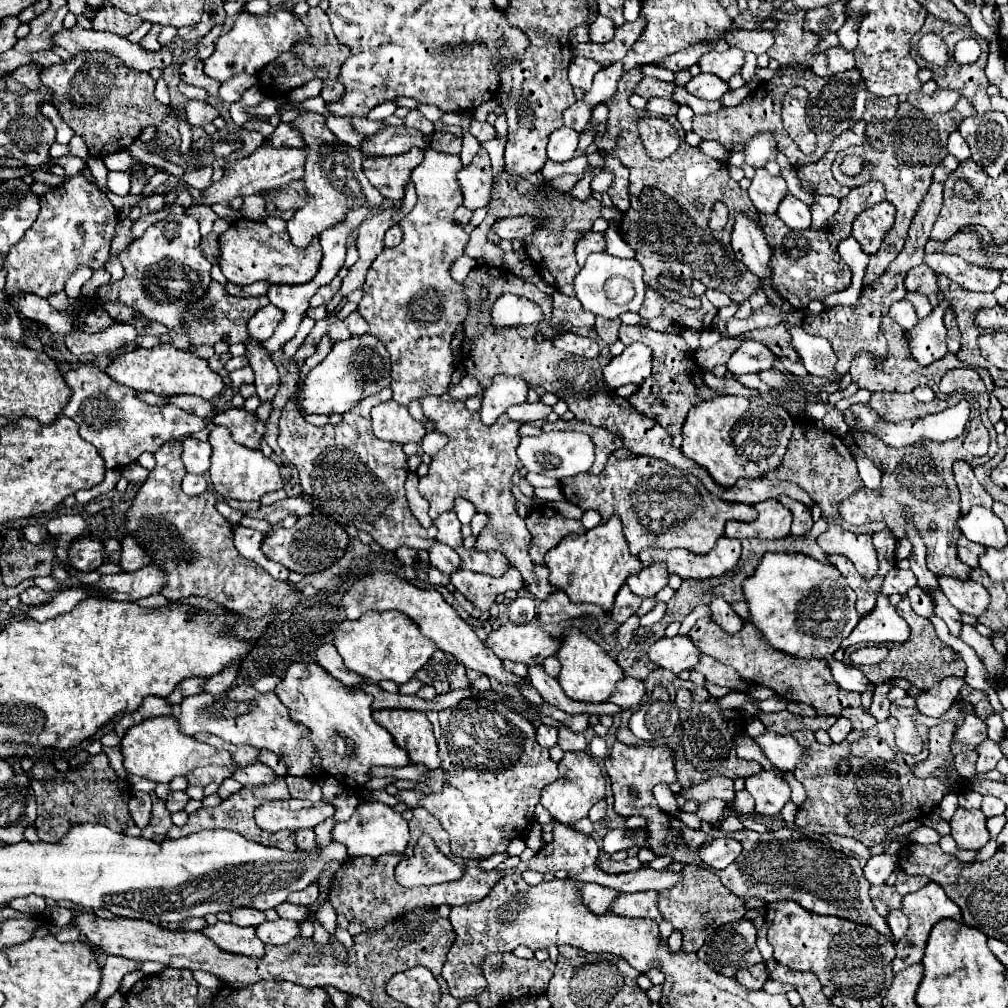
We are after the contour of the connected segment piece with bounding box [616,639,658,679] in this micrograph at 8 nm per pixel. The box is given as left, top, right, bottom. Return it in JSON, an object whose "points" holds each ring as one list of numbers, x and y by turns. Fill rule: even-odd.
{"points":[[634,639,634,645,630,645,626,651,620,651,620,655,618,655,616,661,618,661,618,665,622,667,622,671,624,671,626,677,646,679,648,673,654,671,658,665,652,663,644,651,636,651,636,649,634,649,636,645,638,645,638,643,636,643,636,639]]}

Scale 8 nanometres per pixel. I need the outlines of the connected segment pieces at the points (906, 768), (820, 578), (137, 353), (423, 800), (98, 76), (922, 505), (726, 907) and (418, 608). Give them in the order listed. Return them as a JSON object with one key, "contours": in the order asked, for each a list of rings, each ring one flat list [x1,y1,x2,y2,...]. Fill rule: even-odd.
{"contours":[[[894,719,876,723,872,729,868,729,868,735,876,735,880,739,884,739,894,751,896,751,896,759,892,763,868,763,868,765,850,765,850,773,848,775,836,775,834,767,836,763,848,753,844,743,840,745,822,745,816,741,812,731,796,731,792,733,792,737,796,741,800,741,800,745,804,747,804,763,800,763,800,767,796,769,794,777,806,787,808,799,802,803,802,807,796,813,794,823,798,825,800,831,806,833,836,833,836,835,844,835,862,841,866,847,874,847,882,841,888,839,888,833,912,819,924,819,928,817,942,801,944,795,948,795,948,779,950,773,948,769,936,769,930,777,920,779,914,775,914,765,922,763,928,757,928,747,924,747,924,751,916,757,910,757,902,751,896,749,894,743],[850,811,860,811,866,815,866,827,864,831,858,831,848,815]],[[766,553,756,571,742,583,742,589,750,611,746,623,760,631,764,643,798,659,824,659,830,663,834,681,842,689,866,691,870,683,866,675,858,667,850,667,834,657,842,639,860,621,854,609,856,593,834,565,824,565,802,553]],[[160,343,152,349,136,347,134,351,124,353,118,359,114,359,110,363,110,367,106,369,106,373,114,381,118,381,126,387,132,387,136,391,152,391,158,395,176,393,176,395,198,395,202,399,212,399,212,397,220,395,220,391,224,389,222,377,208,367,208,361,200,359,192,351,176,349,170,343]],[[486,697,464,699,464,703,458,703,458,705,452,707,452,709,444,709,444,711,438,713,438,715,440,715,440,727,442,727,442,739,440,739,440,743,438,743,438,751,440,751,438,755,440,755,440,759,442,759,442,769,444,769,444,773,446,773,444,789,442,789,440,793,432,793,432,795,422,795,422,793,418,793,418,791,398,791,396,797,398,797,402,803,410,805,410,807,424,807,430,815,434,815,434,817,442,823,442,827,448,831,448,835,450,835,450,845,452,845,452,853,454,853,454,855,460,855,460,857,490,857,490,855,494,855,494,853,502,853,502,851,506,851,506,847,510,845,512,839,524,837,526,831,530,829,532,817,534,817,534,807,536,807,538,801,540,801,540,791,542,791,544,785,550,785,552,781,558,779,558,765,550,759,548,749,544,749,544,747,538,745,534,725,532,725,528,719,524,719,520,713,516,713,516,711,508,709,504,703,500,703,500,699,494,699,494,701,490,701,490,699,486,699]],[[104,51,74,55,70,61,44,69,40,79,54,91,54,105,60,117,74,129,76,135,84,137,90,155,96,157,128,149,146,127,158,127,172,113,168,105,162,105,154,97,156,81,150,73,132,71,132,67,124,67,116,55,104,55]],[[854,431,854,433,852,433,852,435,854,435,854,441,856,441,856,445,858,445,858,447,860,447,860,449,862,449,862,451,864,451,864,453,866,453,866,457,868,457,868,459,870,459,870,461,872,461,872,463,874,463,874,465,876,465,876,467,878,467,878,469,880,469,880,471,882,471,882,495,880,495,880,497,878,497,878,499,876,499,876,501,878,501,878,505,870,505,870,493,852,493,852,495,850,495,850,497,848,497,848,499,846,499,846,501,842,501,842,503,838,503,838,513,840,513,840,517,842,517,842,519,844,519,844,521,846,521,846,523,850,523,850,525,864,525,864,523,872,523,872,521,884,521,884,523,886,523,886,527,888,527,888,529,890,529,890,531,892,531,892,533,894,533,894,535,896,535,896,537,902,537,902,535,904,535,904,527,902,527,902,525,904,525,904,523,902,523,902,509,904,509,904,507,910,507,910,515,912,515,912,519,914,519,914,523,916,523,916,527,918,527,918,531,920,531,920,535,922,535,922,541,924,541,924,545,926,545,926,549,928,549,928,555,926,555,926,561,928,561,928,569,930,569,930,571,932,571,932,573,934,573,934,575,938,575,938,577,940,577,940,575,952,575,952,577,954,577,954,579,970,579,970,571,972,571,972,569,970,569,970,567,968,567,968,565,964,565,964,563,962,563,962,561,960,561,960,559,958,559,958,555,956,555,956,539,958,539,958,537,960,537,960,535,962,535,962,533,960,533,960,529,958,529,958,525,956,525,956,521,958,521,958,517,960,517,960,495,958,495,958,487,956,487,956,481,954,481,954,475,952,475,952,463,954,463,954,461,956,461,956,459,962,459,968,463,970,463,970,465,972,467,976,467,978,465,982,465,982,463,987,463,990,459,991,459,991,454,996,453,996,451,994,451,994,453,990,453,990,450,988,451,988,453,984,456,980,456,980,457,975,457,972,454,968,454,968,451,964,451,964,448,961,450,960,448,960,437,958,437,958,439,952,439,952,441,944,441,944,443,932,443,932,441,924,441,924,443,916,443,916,445,908,445,908,447,904,447,904,449,894,449,894,447,888,447,888,445,886,445,886,443,884,443,884,441,880,441,880,439,876,439,876,435,872,435,872,433,862,433,862,431],[930,523,934,523,934,525,936,525,936,529,934,529,934,531,932,531,932,529,930,529,930,527,928,527,928,525,930,525]],[[686,865,682,871,682,881,676,883,676,887,670,887,668,891,658,893,658,907,666,921,674,925,682,933,682,947,684,951,698,951,704,943,704,939,720,925,738,921,744,917,744,901,732,895,716,875,702,867,702,865]],[[376,571,374,575,368,575,368,577,356,581,344,593,342,605,346,609,348,619,360,619,360,615,364,615,366,611,380,611,382,613,382,611,394,611,396,609,396,611,408,615,420,627,422,635,432,639,440,651,450,653,466,669,474,669,486,677,496,679,504,691,520,691,522,687,530,685,526,677,518,677,518,675,504,669,502,661,478,639,474,629,456,613,456,609,452,605,448,605,444,601,444,597,436,589,420,589,420,587,414,587,412,583,408,583,406,579,398,577,396,573]]]}

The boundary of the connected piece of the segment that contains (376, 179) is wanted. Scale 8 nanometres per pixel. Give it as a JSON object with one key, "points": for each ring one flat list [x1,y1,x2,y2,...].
{"points":[[414,147,404,155,392,157,364,157,364,173,368,181,388,199,404,199,404,187,416,163,422,161,422,149]]}

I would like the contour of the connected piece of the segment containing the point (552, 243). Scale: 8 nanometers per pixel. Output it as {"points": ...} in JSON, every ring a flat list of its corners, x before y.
{"points":[[500,171,494,177,492,189,494,191,492,191,492,199,488,203,488,213,494,217,500,217,500,213,526,215,528,211,542,211,542,217,548,219,548,223,544,223,544,227,536,229,526,239,526,245,536,247,536,255,532,259,536,259,536,267,538,267,540,275,546,279,546,283,550,283,554,289,558,289,566,295,574,295,572,281,580,271,580,267,574,259,574,245,580,239,582,231,590,231,592,223,600,217,602,203,598,203,592,197,586,201,578,201,578,199,570,197,568,193,554,189,552,183,542,177,540,171,536,175,508,175,508,171]]}

